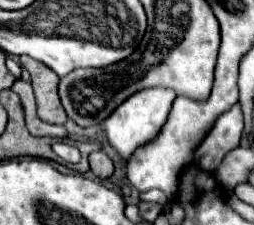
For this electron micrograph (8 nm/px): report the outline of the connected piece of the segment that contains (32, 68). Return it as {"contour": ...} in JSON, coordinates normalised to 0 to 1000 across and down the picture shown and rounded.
{"contour":[[[83,244],[83,298],[122,324],[122,369],[146,440],[146,502],[177,547],[248,556],[268,533],[224,422],[232,333],[177,298],[161,271],[138,271],[114,244]]]}

